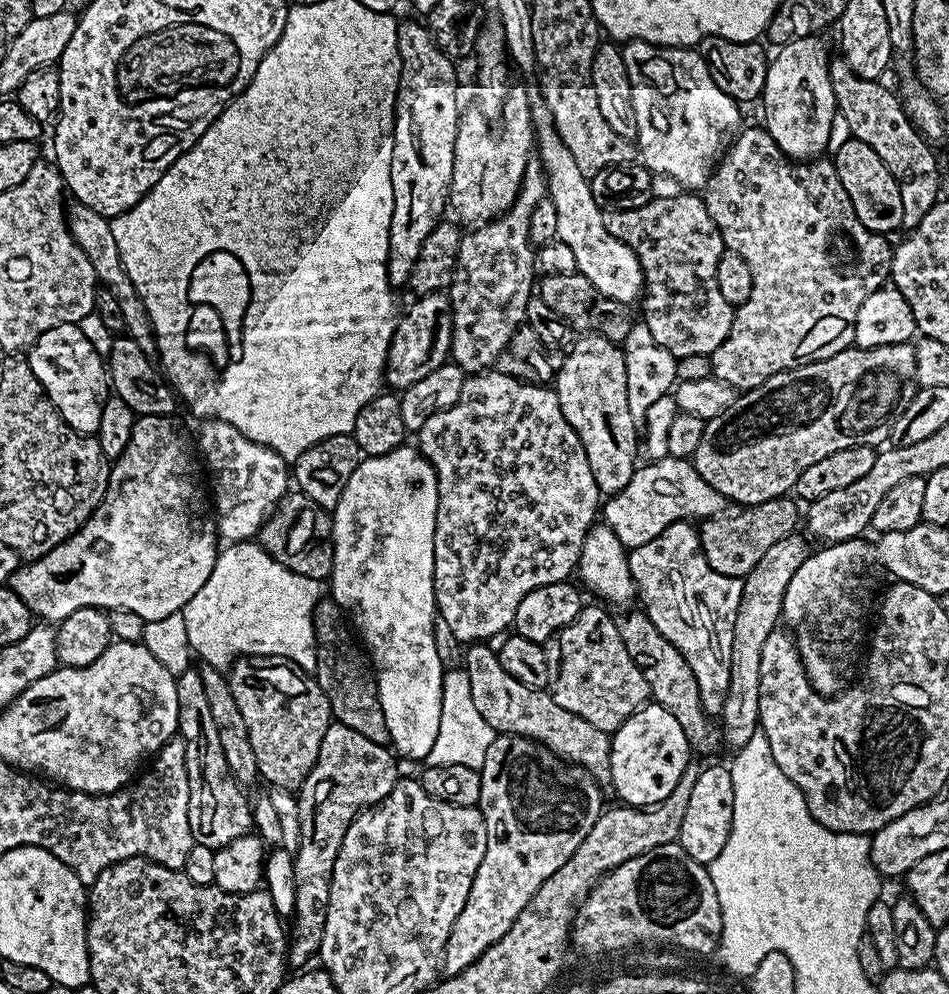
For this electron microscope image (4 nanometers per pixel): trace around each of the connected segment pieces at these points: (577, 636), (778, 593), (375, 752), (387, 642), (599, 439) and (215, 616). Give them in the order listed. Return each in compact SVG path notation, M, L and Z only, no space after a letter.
M581 607L574 622L558 633L555 644L556 648L547 649L550 691L554 702L570 710L570 714L578 714L590 726L611 734L649 703L648 683L642 678L642 670L634 666L626 646L622 646L622 634L618 634L613 613L604 608Z
M793 534L782 538L782 542L774 542L770 550L766 550L766 555L758 561L758 566L750 570L748 576L743 577L742 602L738 602L736 611L736 621L734 622L734 642L730 642L730 690L724 703L724 710L718 720L718 728L722 733L722 740L725 745L729 744L732 750L746 746L750 742L750 737L756 733L760 727L760 711L758 710L758 685L762 674L762 646L766 643L766 638L770 638L772 632L777 631L784 615L784 599L786 598L786 586L790 586L790 578L794 578L794 570L802 566L802 562L810 554L810 547L800 534Z
M333 722L328 725L326 738L322 738L322 750L318 750L318 762L310 770L310 774L304 780L304 785L298 790L296 796L298 804L298 821L301 831L300 845L291 857L294 862L294 921L300 928L300 937L290 944L290 960L296 964L304 964L308 959L315 957L318 945L324 936L324 923L330 903L330 882L334 862L338 858L338 850L342 846L342 838L346 838L346 830L352 825L352 820L359 812L371 808L374 804L380 804L394 790L394 786L401 779L402 773L396 769L398 763L391 747L370 742L358 730L350 730L350 726Z
M401 446L390 450L390 454L361 459L358 470L354 470L354 474L350 474L350 482L346 482L346 490L342 490L342 498L338 498L338 506L331 509L333 570L330 577L330 584L332 584L330 599L346 613L351 627L358 633L359 639L370 657L370 664L374 669L378 686L382 714L386 718L388 739L395 755L400 758L405 756L408 760L424 762L427 761L430 750L434 750L434 741L438 738L438 726L442 722L442 686L446 671L443 662L438 658L438 650L434 647L434 622L438 615L436 591L434 590L434 530L438 514L438 478L432 464L421 454L419 447L408 447Z
M581 335L567 349L554 381L554 391L566 422L570 422L586 450L594 482L598 482L601 493L621 492L638 467L638 421L630 414L623 347L602 336Z
M256 542L228 544L217 551L214 570L210 570L210 578L206 578L202 590L186 602L183 611L186 638L190 638L193 653L203 663L221 670L231 668L242 656L281 656L294 662L302 672L315 673L316 628L312 624L312 611L322 599L320 588L321 581L287 569Z

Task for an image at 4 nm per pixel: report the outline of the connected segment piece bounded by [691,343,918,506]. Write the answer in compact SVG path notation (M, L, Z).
M911 343L895 344L894 346L874 346L873 348L857 348L853 346L825 360L819 360L813 364L796 368L792 372L774 374L766 382L762 382L762 386L747 389L743 394L737 395L736 401L722 414L718 414L718 418L705 423L702 440L698 443L696 452L691 456L691 461L698 470L698 474L706 483L714 486L714 490L718 490L718 494L722 494L725 501L732 503L733 500L736 503L733 505L736 506L751 506L762 502L770 502L779 496L788 496L795 489L802 470L807 470L809 466L814 466L814 462L819 462L822 458L826 458L838 450L846 450L850 446L862 446L863 444L883 445L891 437L894 430L894 422L898 422L898 418L902 418L906 406L910 406L910 402L916 396L917 391L916 350Z

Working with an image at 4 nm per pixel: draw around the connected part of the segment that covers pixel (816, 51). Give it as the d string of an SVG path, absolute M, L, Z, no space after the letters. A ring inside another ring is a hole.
M814 35L783 45L769 63L766 74L762 97L765 108L763 127L789 160L797 162L819 157L827 149L830 126L838 114L832 89L830 55L820 40L823 39L819 35Z

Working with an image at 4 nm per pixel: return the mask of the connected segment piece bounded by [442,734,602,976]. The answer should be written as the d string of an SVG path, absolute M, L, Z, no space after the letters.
M497 734L494 742L490 742L490 750L486 750L486 762L478 771L480 773L480 781L482 782L482 794L480 795L478 807L482 818L486 822L486 854L482 854L482 866L478 866L478 874L474 874L474 882L470 886L470 894L462 906L462 914L458 914L458 918L452 927L452 933L448 936L447 942L444 943L444 962L442 968L448 976L454 976L460 971L466 970L466 966L474 963L488 947L493 946L494 943L498 942L508 933L510 926L514 924L514 920L518 918L518 914L522 913L523 907L533 897L534 892L538 890L542 882L545 882L546 878L550 877L550 874L554 874L574 854L575 850L578 849L579 843L586 838L586 834L590 834L590 828L594 826L594 822L598 820L602 811L602 804L600 804L601 785L595 776L591 776L585 768L581 768L578 764L570 764L566 760L561 760L546 745L525 736Z

